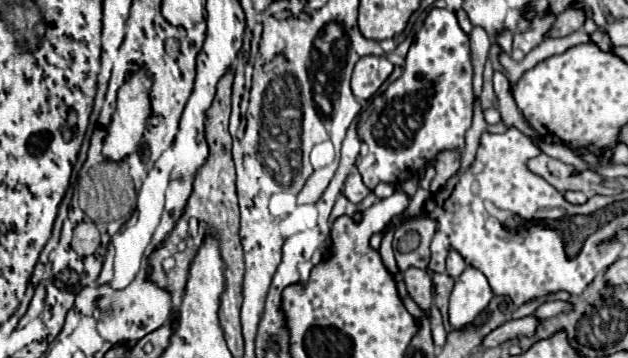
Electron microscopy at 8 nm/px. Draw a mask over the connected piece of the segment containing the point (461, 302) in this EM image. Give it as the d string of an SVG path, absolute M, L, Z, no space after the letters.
M467 268L457 280L449 298L449 322L453 330L463 330L485 312L493 298L487 278L477 268Z

